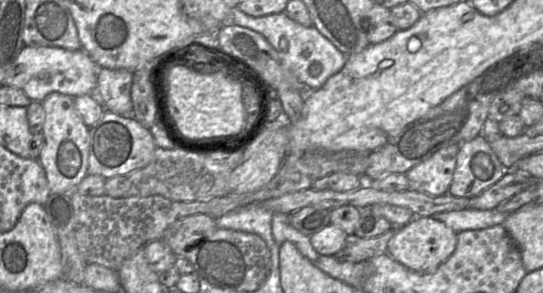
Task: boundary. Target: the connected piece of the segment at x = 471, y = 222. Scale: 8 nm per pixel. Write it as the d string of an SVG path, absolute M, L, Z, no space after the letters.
M467 208L436 213L433 217L458 233L464 230L479 230L494 225L502 225L508 214L496 209Z

